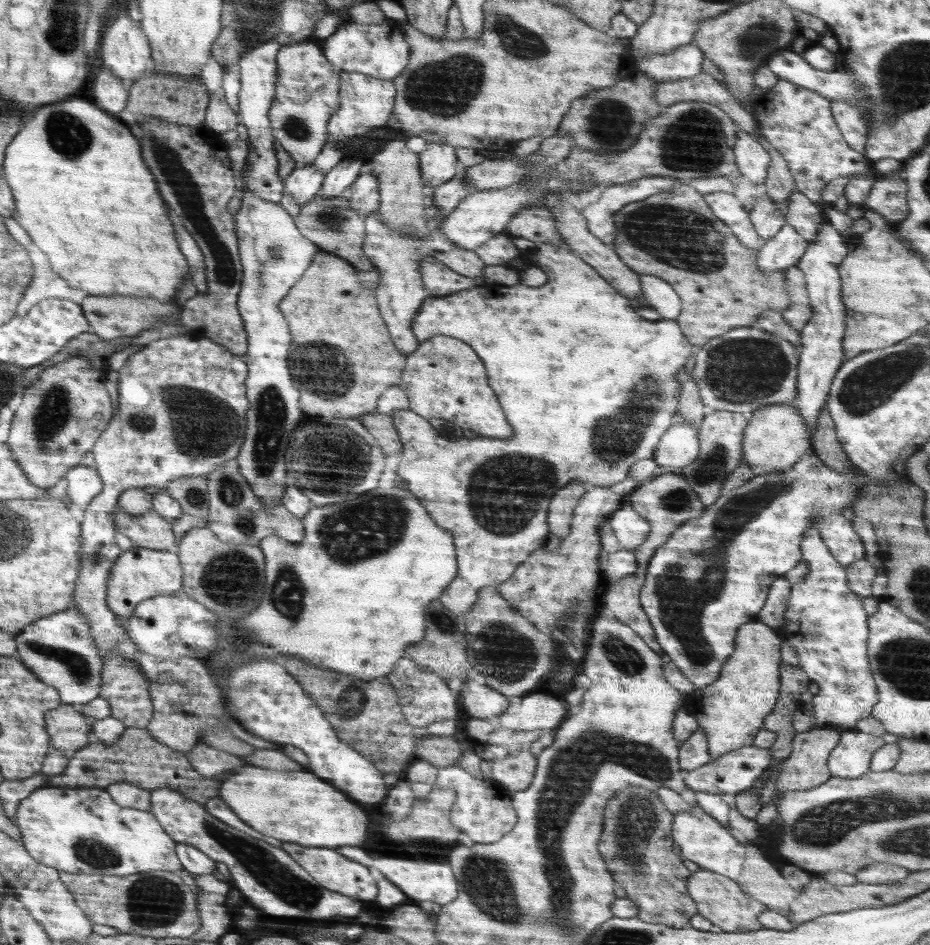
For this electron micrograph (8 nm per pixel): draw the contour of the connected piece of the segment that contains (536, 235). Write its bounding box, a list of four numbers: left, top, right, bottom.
[504,205,565,246]

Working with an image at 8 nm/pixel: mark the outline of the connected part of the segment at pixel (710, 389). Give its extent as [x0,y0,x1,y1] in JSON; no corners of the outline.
[691,326,798,422]

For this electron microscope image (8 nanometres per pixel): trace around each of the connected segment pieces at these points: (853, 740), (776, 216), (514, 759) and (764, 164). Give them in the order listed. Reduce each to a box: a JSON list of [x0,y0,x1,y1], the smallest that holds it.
[[827,730,884,779],[749,195,785,241],[490,749,536,793],[733,128,770,186]]

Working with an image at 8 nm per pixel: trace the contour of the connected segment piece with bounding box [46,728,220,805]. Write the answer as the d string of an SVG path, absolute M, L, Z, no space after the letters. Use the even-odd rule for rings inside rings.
M126 728L116 744L104 746L100 742L92 742L80 751L70 754L69 763L62 774L49 776L48 787L106 788L114 783L130 783L143 789L153 791L156 788L172 787L178 789L184 797L205 804L208 799L219 796L218 779L200 776L190 766L189 760L182 752L174 752L172 748L156 742L146 729Z

